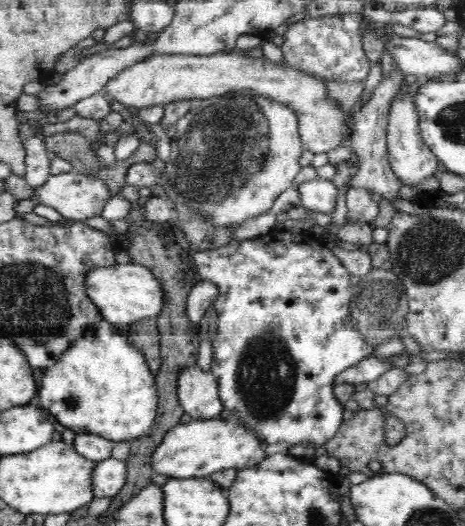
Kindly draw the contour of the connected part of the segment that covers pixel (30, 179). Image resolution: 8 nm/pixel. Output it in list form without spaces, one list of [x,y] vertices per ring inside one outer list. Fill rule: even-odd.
[[[38,134],[23,141],[23,145],[26,151],[26,174],[24,178],[31,187],[42,186],[51,175],[49,165],[52,161],[49,156],[50,151],[45,147],[44,138]]]

